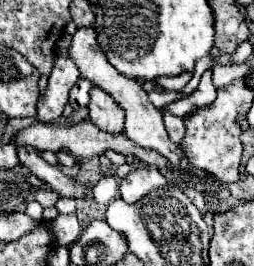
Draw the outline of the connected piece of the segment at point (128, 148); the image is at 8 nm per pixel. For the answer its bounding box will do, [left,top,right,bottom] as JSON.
[17,119,169,169]

